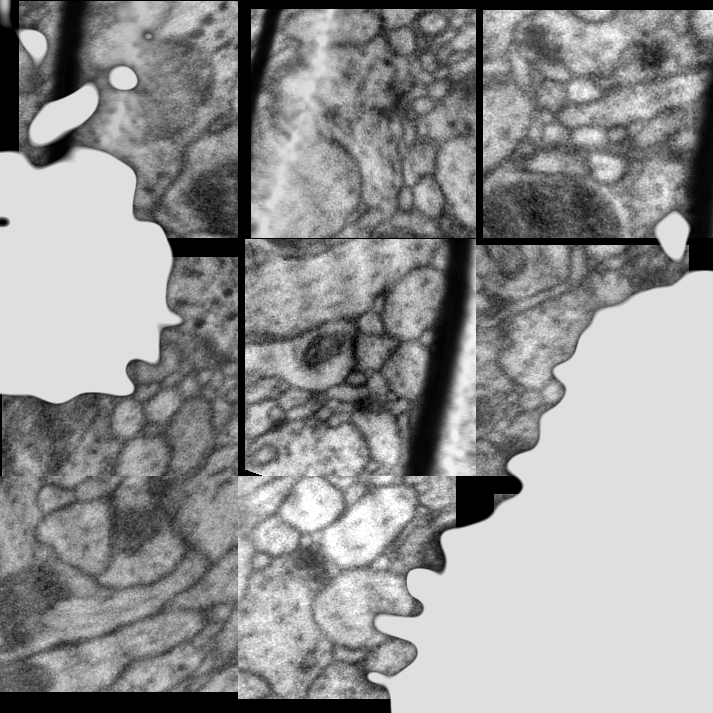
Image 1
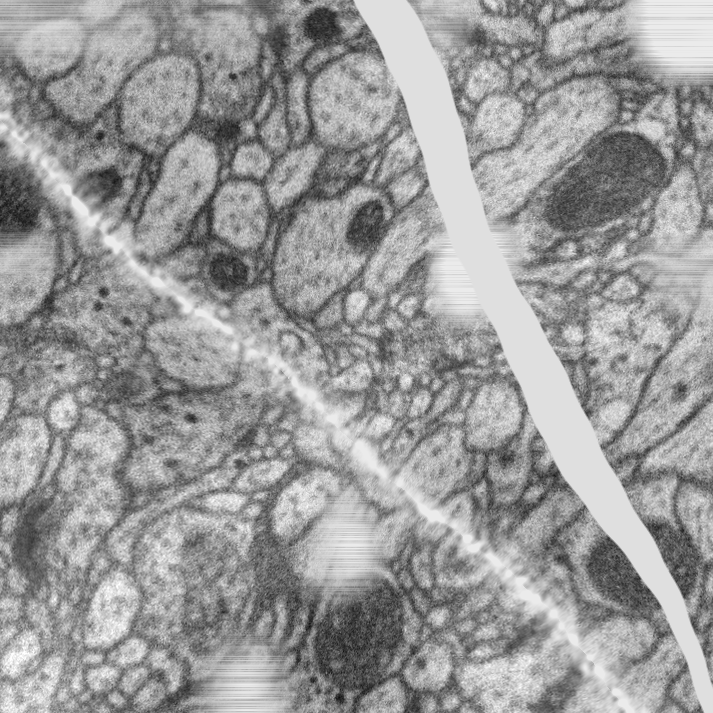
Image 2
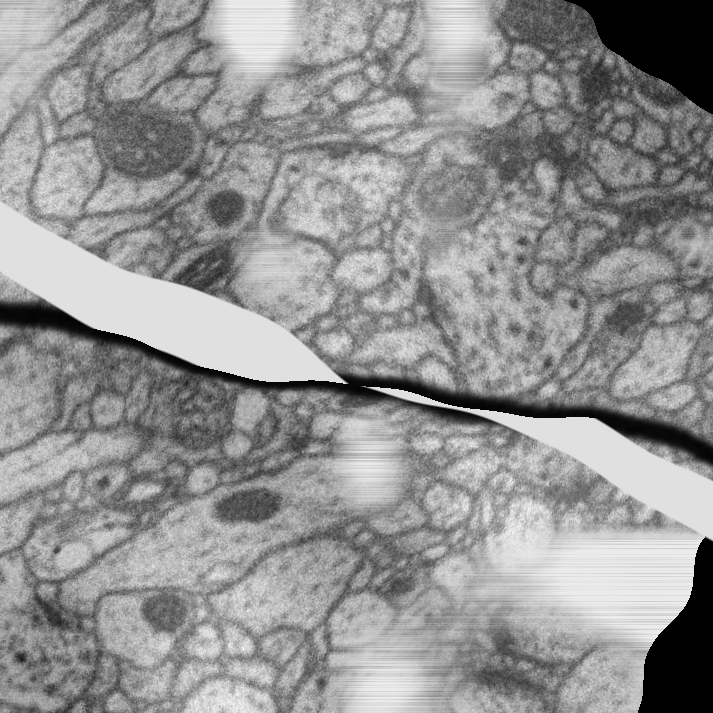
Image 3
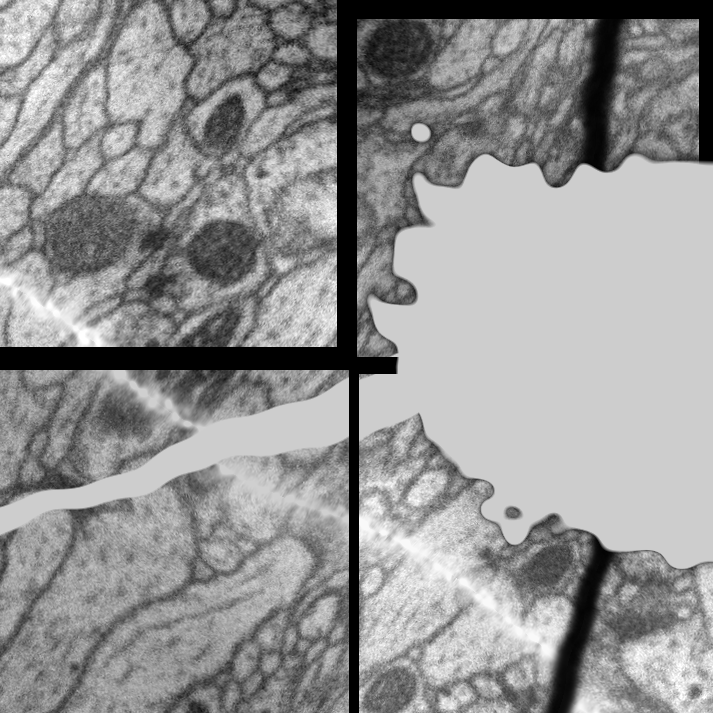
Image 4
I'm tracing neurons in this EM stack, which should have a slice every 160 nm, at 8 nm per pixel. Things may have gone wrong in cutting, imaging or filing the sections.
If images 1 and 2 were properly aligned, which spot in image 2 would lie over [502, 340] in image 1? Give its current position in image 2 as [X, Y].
[167, 460]

